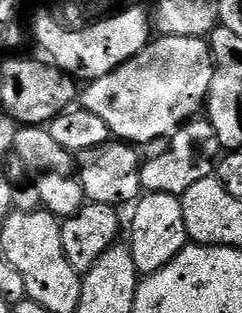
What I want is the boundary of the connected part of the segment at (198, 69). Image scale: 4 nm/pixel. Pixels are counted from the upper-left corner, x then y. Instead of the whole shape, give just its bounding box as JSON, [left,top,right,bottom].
[79,35,213,146]

